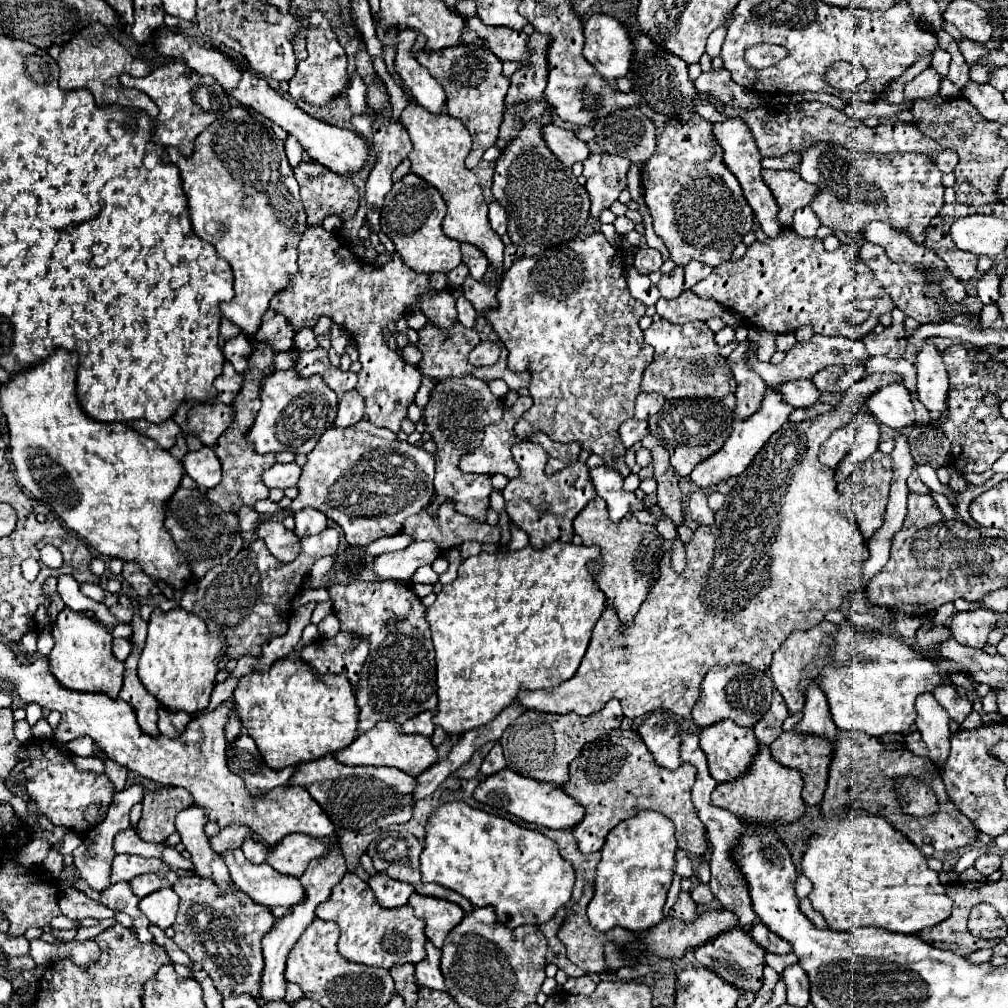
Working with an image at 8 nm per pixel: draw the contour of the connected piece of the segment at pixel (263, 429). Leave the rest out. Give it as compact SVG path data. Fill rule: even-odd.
M276 370L262 382L262 408L248 432L248 440L254 444L258 454L284 450L308 454L316 446L318 438L334 426L336 408L336 392L330 390L320 376L302 378L294 370Z

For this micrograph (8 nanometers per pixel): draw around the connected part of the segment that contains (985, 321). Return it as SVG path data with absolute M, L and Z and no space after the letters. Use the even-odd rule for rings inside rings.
M984 306L982 314L980 314L982 328L990 328L998 316L1000 316L1000 312L998 312L998 308L996 308L996 306Z

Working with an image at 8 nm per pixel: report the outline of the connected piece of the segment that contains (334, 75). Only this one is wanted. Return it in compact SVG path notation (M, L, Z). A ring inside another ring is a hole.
M312 12L308 18L308 34L306 34L306 44L308 44L308 58L304 62L298 62L298 72L290 80L290 98L294 100L304 100L314 106L328 106L330 100L340 96L340 92L348 86L350 78L346 72L346 52L338 44L334 30L330 28L326 16L322 12Z

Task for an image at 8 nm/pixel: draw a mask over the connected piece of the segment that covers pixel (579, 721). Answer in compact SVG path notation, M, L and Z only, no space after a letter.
M610 700L606 708L596 712L594 716L578 716L578 714L546 714L546 712L524 712L506 728L506 732L500 738L500 744L504 748L508 770L518 772L522 776L540 780L540 782L552 782L556 786L564 786L568 782L568 768L570 762L580 754L582 746L586 742L594 742L600 736L610 734L614 728L620 726L624 714L618 700Z

